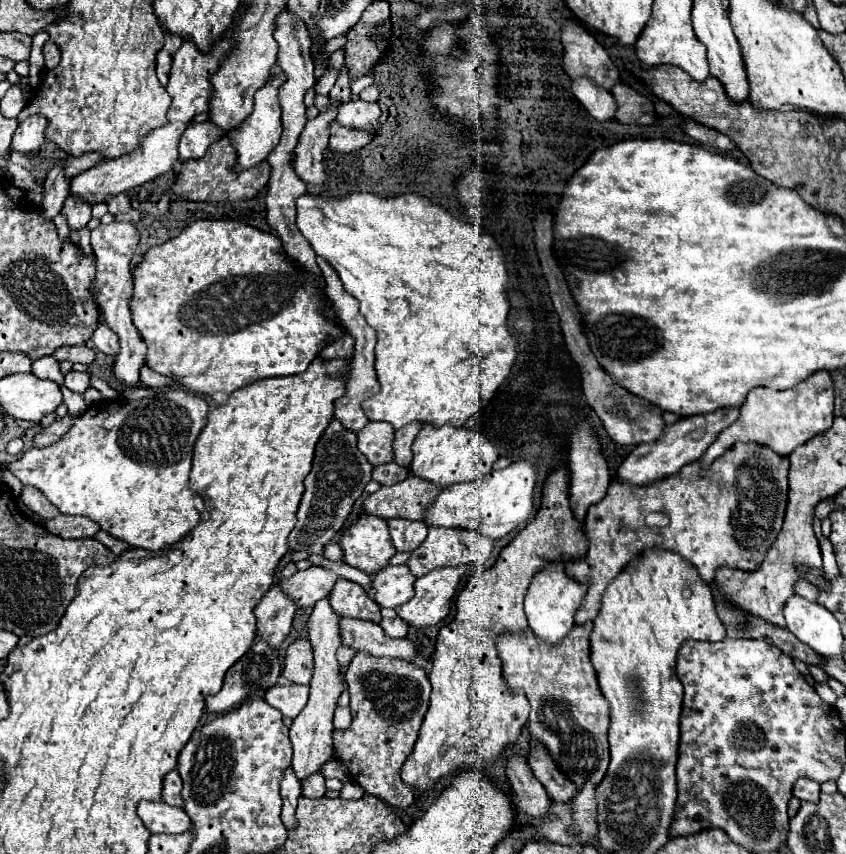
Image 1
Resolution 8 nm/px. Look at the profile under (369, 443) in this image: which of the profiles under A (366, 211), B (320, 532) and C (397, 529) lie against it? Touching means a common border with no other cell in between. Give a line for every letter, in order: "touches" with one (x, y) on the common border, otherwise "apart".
A: touches (384, 422)
B: touches (360, 451)
C: apart

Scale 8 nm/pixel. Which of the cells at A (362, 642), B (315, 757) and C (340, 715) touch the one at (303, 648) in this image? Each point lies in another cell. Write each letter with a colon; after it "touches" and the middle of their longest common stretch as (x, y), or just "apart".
A: apart
B: touches (312, 660)
C: apart

